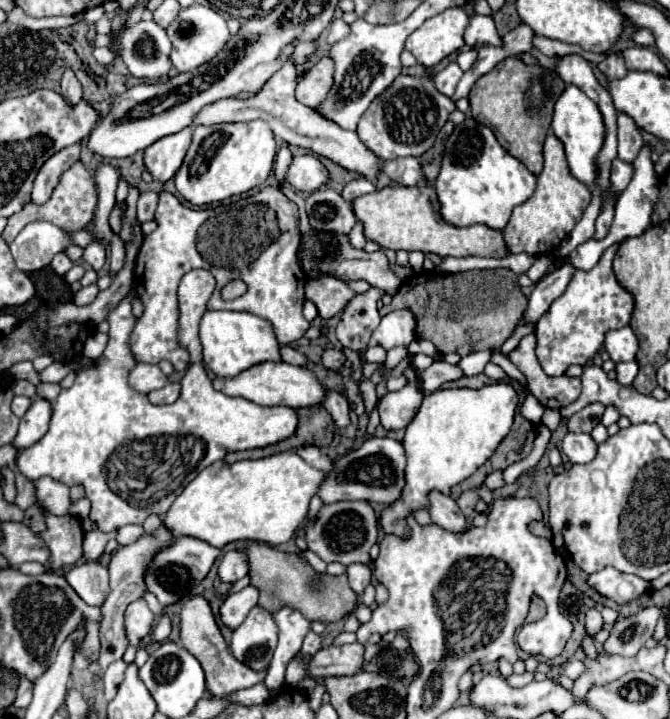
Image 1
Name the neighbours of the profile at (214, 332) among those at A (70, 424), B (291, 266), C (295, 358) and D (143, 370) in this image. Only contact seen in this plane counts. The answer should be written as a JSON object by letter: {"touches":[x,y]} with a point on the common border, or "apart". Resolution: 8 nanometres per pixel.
{"A":{"touches":[200,340]},"B":{"touches":[251,313]},"C":{"touches":[279,352]},"D":"apart"}

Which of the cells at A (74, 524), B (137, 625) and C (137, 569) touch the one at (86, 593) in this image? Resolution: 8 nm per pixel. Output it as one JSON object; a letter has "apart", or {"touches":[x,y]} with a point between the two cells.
{"A":{"touches":[72,566]},"B":"apart","C":{"touches":[108,584]}}

